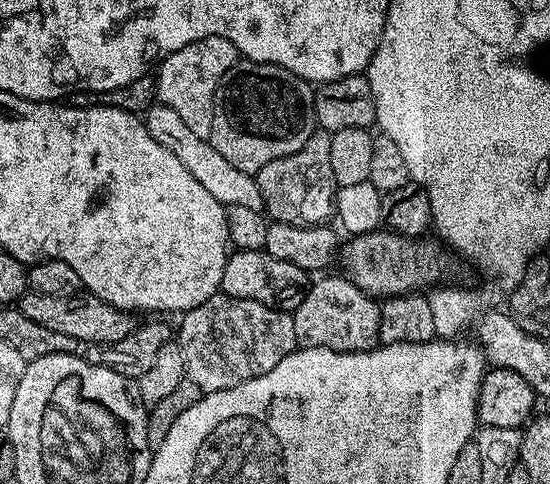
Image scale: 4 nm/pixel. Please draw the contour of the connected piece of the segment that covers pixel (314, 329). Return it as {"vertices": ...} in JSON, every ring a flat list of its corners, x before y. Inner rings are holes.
{"vertices":[[330,275,319,276,322,278,307,288,302,302,292,310,299,346,308,349,324,347,341,353,359,353,375,348,380,341,378,332,382,311,379,302,357,289,345,275,326,276]]}

